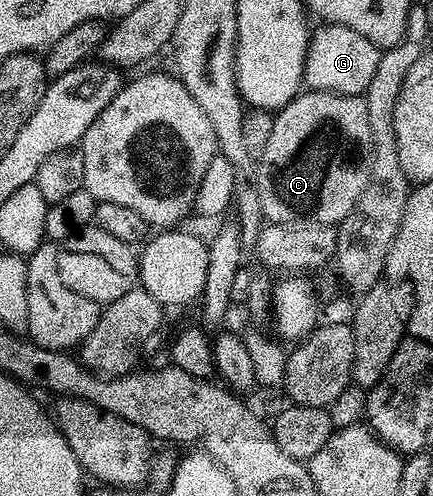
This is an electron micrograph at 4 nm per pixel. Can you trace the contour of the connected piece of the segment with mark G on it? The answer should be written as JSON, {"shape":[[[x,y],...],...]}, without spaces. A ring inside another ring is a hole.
{"shape":[[[324,23],[311,32],[308,40],[308,52],[304,62],[305,88],[314,91],[333,91],[339,95],[363,95],[370,85],[370,77],[374,77],[374,69],[378,69],[381,48],[376,47],[362,33],[354,33],[354,29],[346,29],[346,25]]]}

